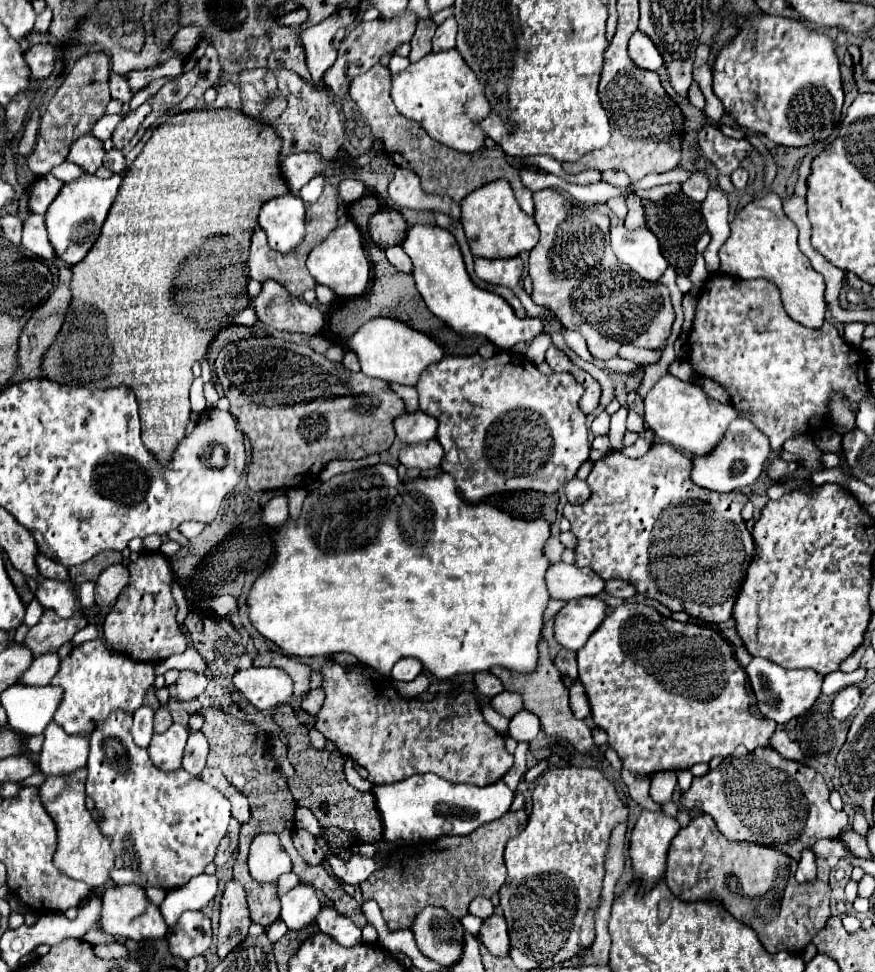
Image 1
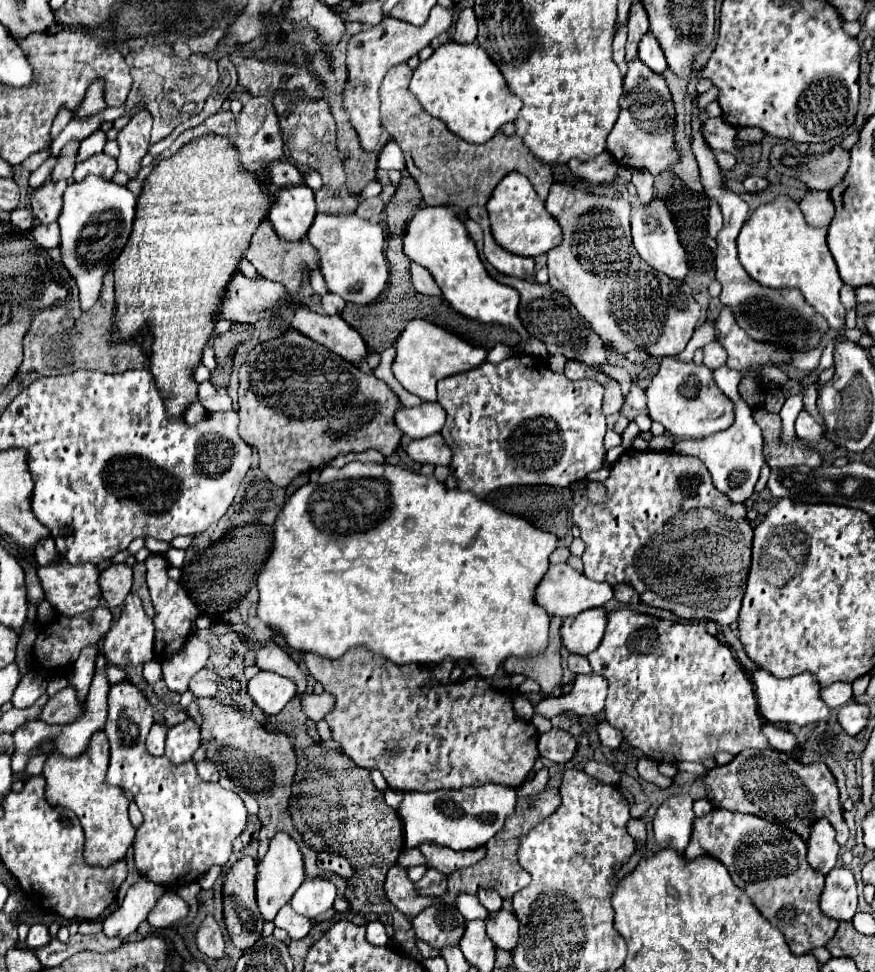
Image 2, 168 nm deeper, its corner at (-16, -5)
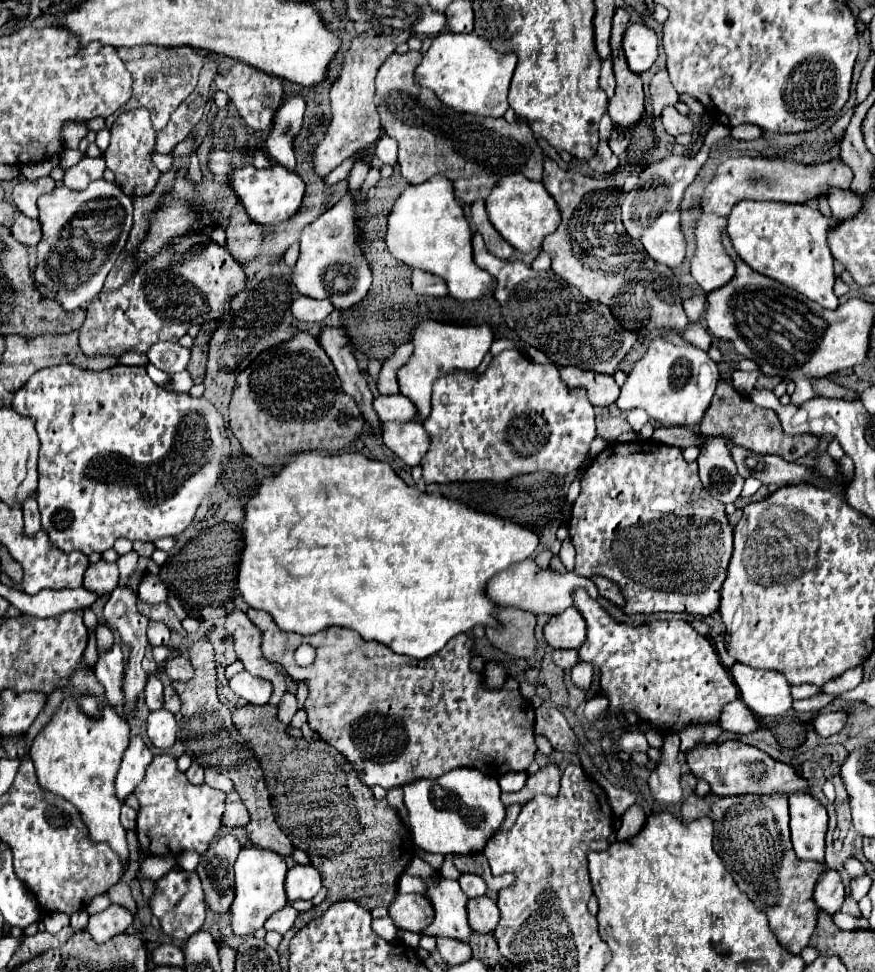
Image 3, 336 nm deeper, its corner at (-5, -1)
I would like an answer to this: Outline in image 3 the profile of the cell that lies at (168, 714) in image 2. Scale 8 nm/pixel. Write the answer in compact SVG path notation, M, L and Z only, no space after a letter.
M149 677L147 681L147 687L145 687L145 701L147 701L147 707L151 711L157 711L157 709L163 709L163 685L157 677Z

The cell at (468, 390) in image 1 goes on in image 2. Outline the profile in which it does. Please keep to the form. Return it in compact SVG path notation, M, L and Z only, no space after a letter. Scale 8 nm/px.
M512 355L504 359L498 365L484 363L476 369L470 369L466 373L458 373L452 377L446 377L438 383L438 403L442 409L446 409L446 423L444 429L440 431L448 447L452 449L452 463L450 463L450 473L458 479L458 487L464 491L472 491L478 497L486 497L490 491L498 487L510 487L510 485L556 485L556 487L568 487L574 481L586 479L588 473L598 471L604 465L604 435L606 435L606 419L602 413L602 393L604 387L592 379L582 379L582 381L570 381L560 373L554 373L548 369L548 365L542 359L536 359L532 355Z

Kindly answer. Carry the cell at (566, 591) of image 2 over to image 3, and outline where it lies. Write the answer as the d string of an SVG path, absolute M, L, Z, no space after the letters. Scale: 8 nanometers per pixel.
M525 559L517 565L513 565L513 569L505 569L505 573L499 573L497 577L493 577L489 581L489 597L495 597L495 601L501 607L519 607L523 611L531 611L535 615L547 613L547 615L557 615L569 607L573 607L573 593L577 589L585 589L589 597L597 599L597 587L591 579L579 577L571 571L567 573L557 573L551 567L541 569L533 559Z

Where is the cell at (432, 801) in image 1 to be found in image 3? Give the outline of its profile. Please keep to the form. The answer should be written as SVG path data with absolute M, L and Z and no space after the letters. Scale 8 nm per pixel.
M453 769L439 779L413 781L403 787L403 793L415 845L427 853L477 853L505 817L497 779L477 769Z

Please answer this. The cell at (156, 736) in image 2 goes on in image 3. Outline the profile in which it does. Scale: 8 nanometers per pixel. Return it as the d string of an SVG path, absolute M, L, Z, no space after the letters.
M131 737L115 781L117 797L121 801L125 801L129 793L133 793L133 785L137 785L137 781L141 781L141 777L145 775L145 765L149 765L151 757L153 753L145 745L145 741L141 737Z

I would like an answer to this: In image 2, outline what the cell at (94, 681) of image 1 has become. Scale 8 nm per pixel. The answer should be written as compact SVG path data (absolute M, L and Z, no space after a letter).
M66 687L48 699L48 703L42 707L42 711L36 719L46 721L48 725L74 723L82 715L82 711L84 711L84 707L78 705L76 691L72 687Z

